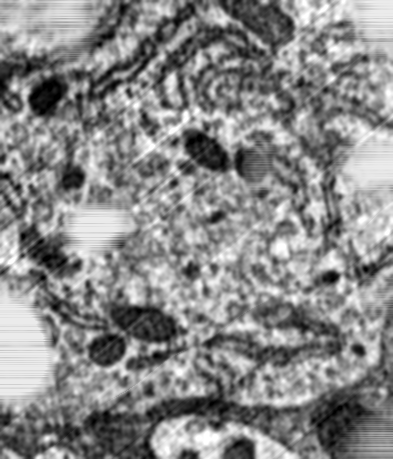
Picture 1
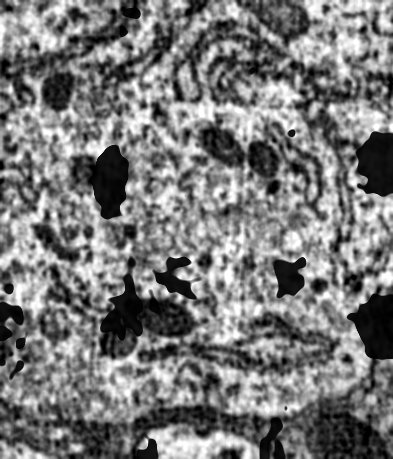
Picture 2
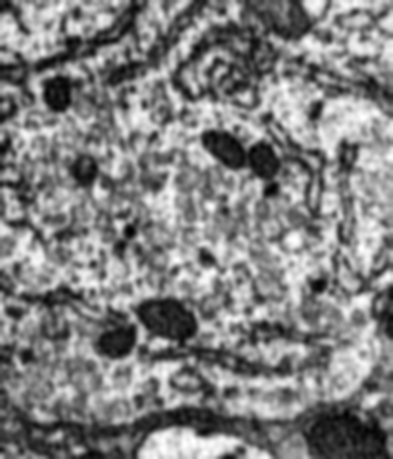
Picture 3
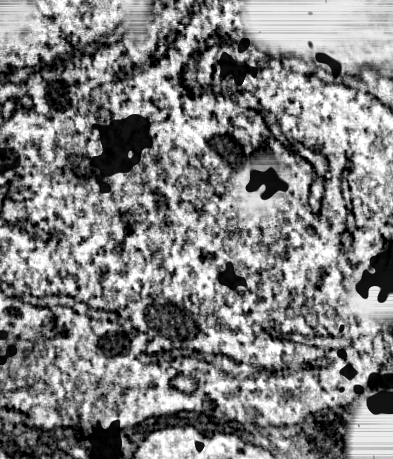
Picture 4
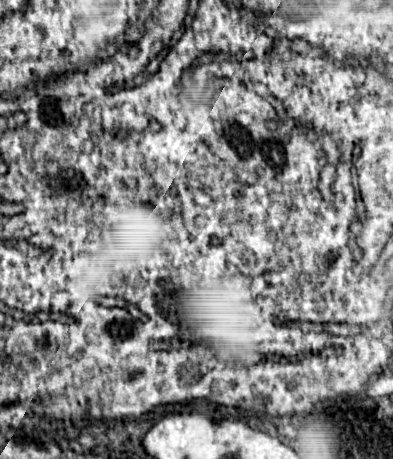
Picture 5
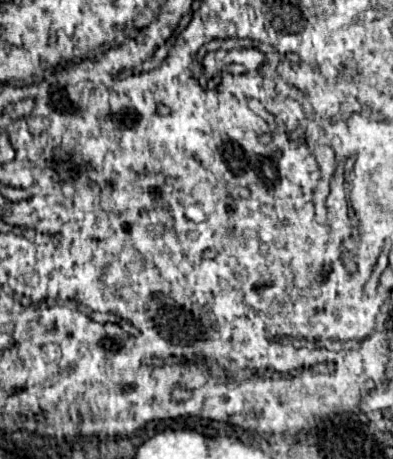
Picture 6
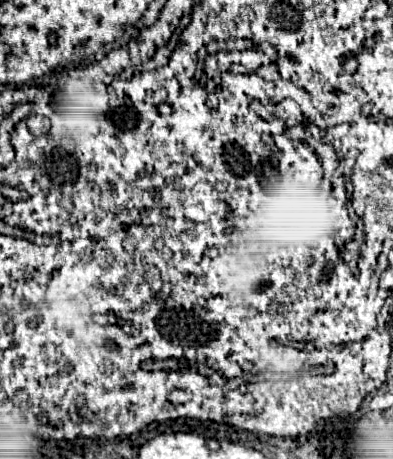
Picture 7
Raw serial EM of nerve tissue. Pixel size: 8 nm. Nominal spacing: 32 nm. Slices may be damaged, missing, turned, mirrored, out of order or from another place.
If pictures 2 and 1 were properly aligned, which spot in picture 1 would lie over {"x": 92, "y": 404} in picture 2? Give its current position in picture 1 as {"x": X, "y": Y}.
{"x": 80, "y": 412}

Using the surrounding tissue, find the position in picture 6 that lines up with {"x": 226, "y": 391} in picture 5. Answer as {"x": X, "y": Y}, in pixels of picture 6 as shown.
{"x": 218, "y": 405}

